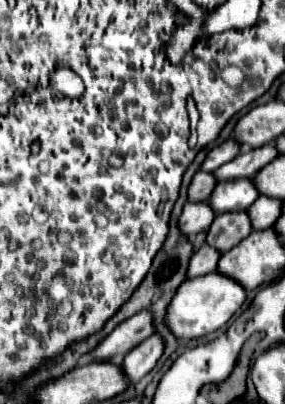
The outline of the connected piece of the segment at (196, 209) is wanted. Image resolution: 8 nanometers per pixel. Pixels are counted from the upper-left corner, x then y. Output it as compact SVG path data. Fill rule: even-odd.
M187 202L183 208L183 214L179 218L181 232L187 236L195 236L211 226L215 218L215 212L209 202Z

